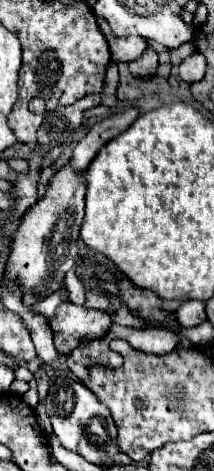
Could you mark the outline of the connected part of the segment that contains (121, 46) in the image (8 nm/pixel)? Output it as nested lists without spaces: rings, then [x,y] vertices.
[[[98,16],[98,26],[104,32],[108,44],[110,44],[110,52],[112,52],[112,62],[132,62],[136,58],[142,56],[142,52],[148,48],[148,42],[140,36],[130,36],[130,38],[118,38],[110,26],[106,24],[106,20],[102,16]]]

